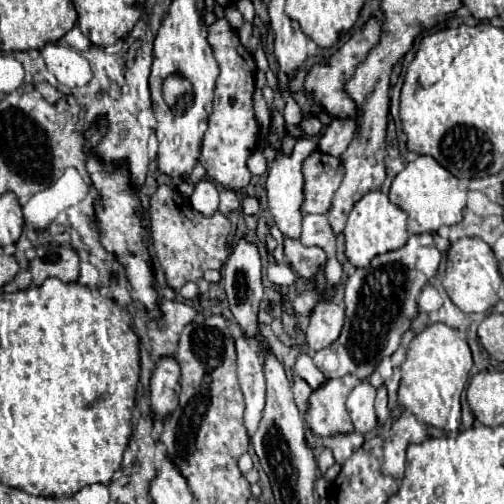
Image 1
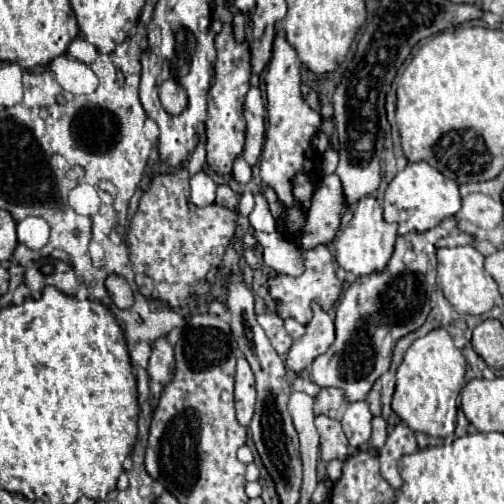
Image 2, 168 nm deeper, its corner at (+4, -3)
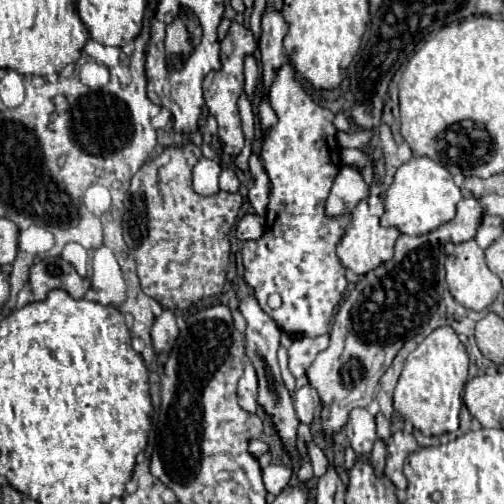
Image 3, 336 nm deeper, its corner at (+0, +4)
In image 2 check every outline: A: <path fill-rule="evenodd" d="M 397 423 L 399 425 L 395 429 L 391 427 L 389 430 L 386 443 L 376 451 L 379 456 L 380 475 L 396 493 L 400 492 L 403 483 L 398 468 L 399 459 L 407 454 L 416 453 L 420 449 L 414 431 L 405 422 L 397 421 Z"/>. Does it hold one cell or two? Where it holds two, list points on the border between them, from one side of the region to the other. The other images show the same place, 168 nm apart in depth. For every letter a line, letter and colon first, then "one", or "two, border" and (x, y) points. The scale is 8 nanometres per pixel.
A: one

